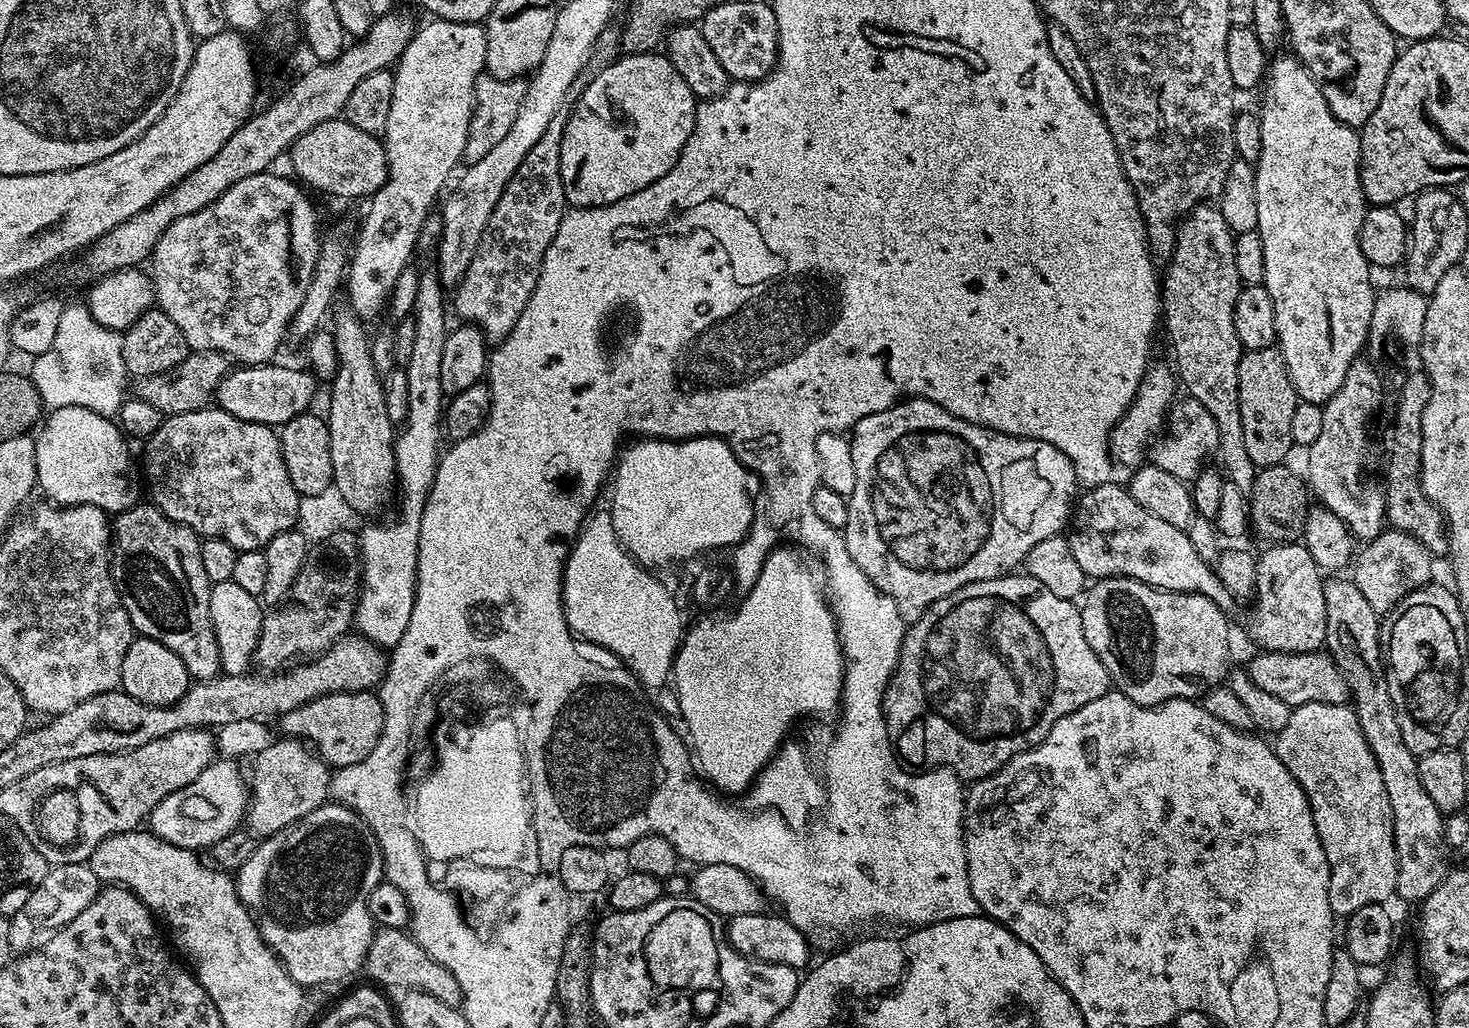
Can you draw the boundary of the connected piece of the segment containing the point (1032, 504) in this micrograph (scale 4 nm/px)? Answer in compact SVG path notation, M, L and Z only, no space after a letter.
M905 398L893 408L862 418L856 423L856 427L851 429L850 439L854 454L855 481L854 494L846 500L848 517L845 518L844 524L842 523L846 550L850 550L850 558L858 562L858 570L865 572L866 578L870 578L870 582L874 582L874 586L878 586L882 594L894 598L898 606L898 614L902 614L905 622L922 618L922 614L930 605L946 598L946 594L954 594L954 590L970 582L993 580L999 576L1015 573L1023 565L1030 550L1038 546L1038 542L1051 536L1061 535L1069 527L1070 517L1074 511L1074 501L1078 496L1076 471L1070 458L1066 458L1062 450L1046 442L983 428L974 422L966 422L950 414L934 402L919 398Z

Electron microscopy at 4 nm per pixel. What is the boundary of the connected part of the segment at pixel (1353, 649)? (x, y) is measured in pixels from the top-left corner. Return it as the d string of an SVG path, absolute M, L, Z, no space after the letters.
M1336 574L1325 579L1324 582L1324 597L1326 598L1324 648L1328 655L1334 658L1334 662L1340 667L1340 673L1346 678L1350 704L1356 710L1358 726L1362 726L1362 734L1378 762L1378 770L1382 770L1382 783L1386 786L1386 798L1390 798L1392 825L1394 826L1394 846L1396 847L1396 865L1398 866L1396 896L1399 899L1423 902L1450 871L1446 820L1438 810L1438 806L1434 806L1430 794L1426 794L1426 790L1422 786L1422 778L1418 778L1417 753L1412 752L1410 746L1406 746L1405 740L1402 739L1402 730L1398 727L1398 714L1394 714L1394 702L1390 698L1390 690L1388 689L1386 656L1382 651L1381 617L1374 610L1374 606L1370 606L1370 602L1366 602L1366 598L1362 595L1362 590L1358 590L1355 580L1351 578L1343 580L1343 578L1343 575Z

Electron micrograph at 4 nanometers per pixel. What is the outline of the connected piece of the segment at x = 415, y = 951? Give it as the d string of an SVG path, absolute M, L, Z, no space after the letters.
M377 927L372 933L370 950L364 959L364 968L368 972L367 979L375 982L381 989L400 988L399 990L415 990L430 994L430 998L438 998L451 1008L460 1008L462 993L454 974L442 966L442 962L434 962L430 954L422 948L411 931L402 928Z

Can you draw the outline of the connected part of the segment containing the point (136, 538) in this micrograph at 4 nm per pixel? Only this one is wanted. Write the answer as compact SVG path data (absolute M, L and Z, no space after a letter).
M141 502L136 507L119 513L115 517L112 524L112 550L110 553L110 563L112 565L112 580L116 583L116 589L120 595L122 606L126 610L126 614L130 618L133 629L141 636L149 636L158 642L162 642L162 646L167 646L169 650L174 650L174 654L178 654L178 658L182 658L182 662L186 662L186 670L189 677L196 682L207 682L221 675L220 655L218 654L218 638L214 638L214 626L210 622L210 590L212 583L206 578L206 569L202 567L202 550L200 549L201 537L191 532L186 525L171 521L148 502Z

